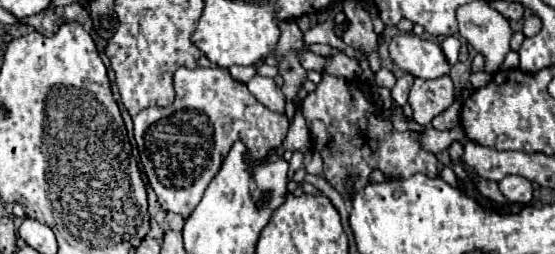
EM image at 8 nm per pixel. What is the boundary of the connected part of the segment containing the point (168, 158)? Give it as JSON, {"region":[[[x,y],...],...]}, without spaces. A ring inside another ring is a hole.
{"region":[[[178,68],[174,74],[174,88],[176,100],[172,106],[166,108],[146,108],[138,116],[134,116],[134,138],[138,144],[140,160],[144,166],[144,174],[158,196],[160,206],[166,212],[180,214],[182,218],[190,216],[190,212],[200,202],[206,186],[218,174],[224,158],[228,156],[232,144],[236,140],[244,142],[246,146],[246,162],[254,164],[256,160],[264,158],[272,148],[278,148],[288,134],[288,118],[276,112],[270,112],[264,104],[260,104],[246,84],[234,80],[226,68]]]}

